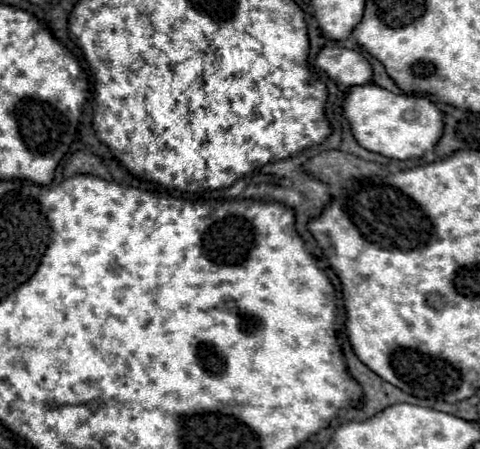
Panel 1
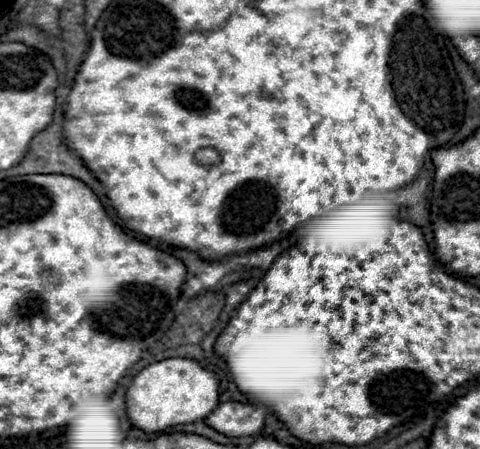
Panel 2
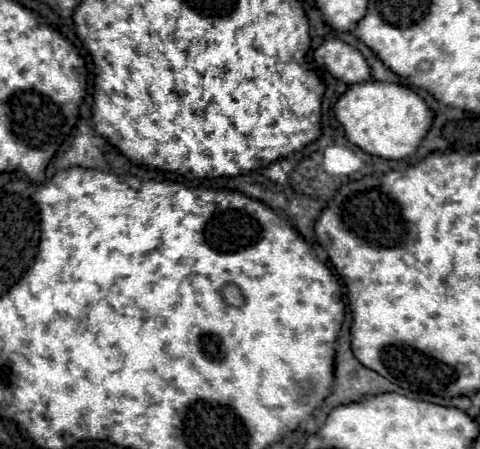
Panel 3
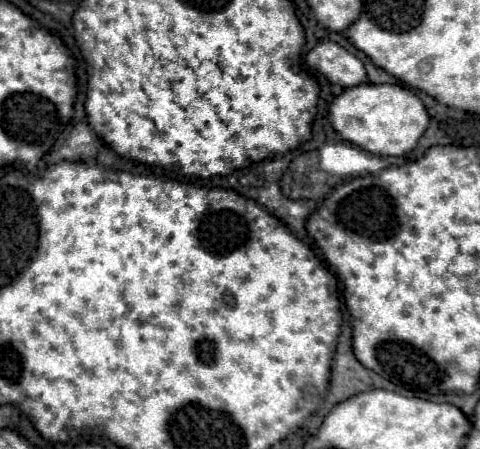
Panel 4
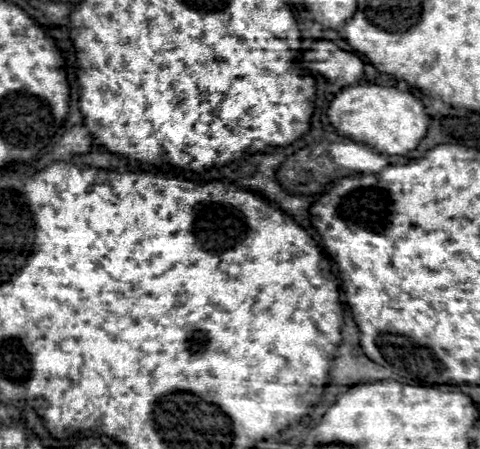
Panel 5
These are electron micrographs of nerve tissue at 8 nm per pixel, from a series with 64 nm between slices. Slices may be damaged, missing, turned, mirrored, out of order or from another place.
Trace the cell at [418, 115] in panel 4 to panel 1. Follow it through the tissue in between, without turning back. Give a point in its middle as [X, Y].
[394, 126]

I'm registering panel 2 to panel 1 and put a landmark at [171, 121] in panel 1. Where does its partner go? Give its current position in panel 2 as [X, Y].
[358, 276]

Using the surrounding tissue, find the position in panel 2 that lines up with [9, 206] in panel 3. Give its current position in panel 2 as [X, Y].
[447, 113]

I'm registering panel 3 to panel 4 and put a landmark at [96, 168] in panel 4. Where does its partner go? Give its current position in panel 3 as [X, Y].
[101, 171]

